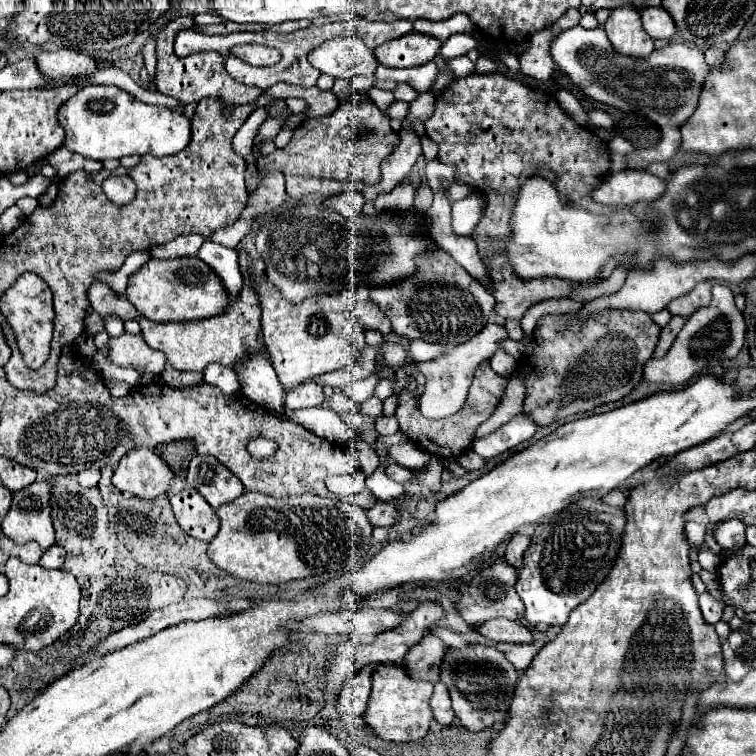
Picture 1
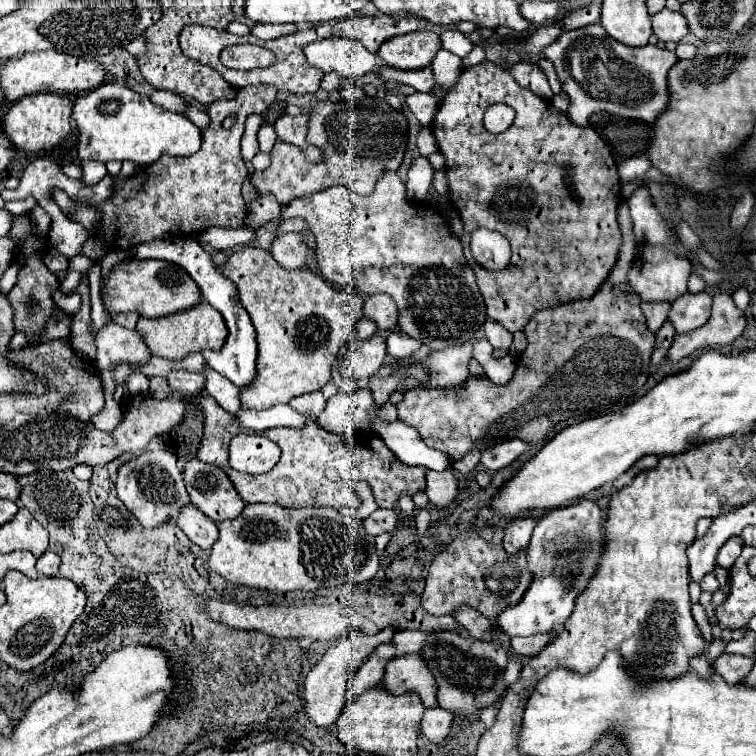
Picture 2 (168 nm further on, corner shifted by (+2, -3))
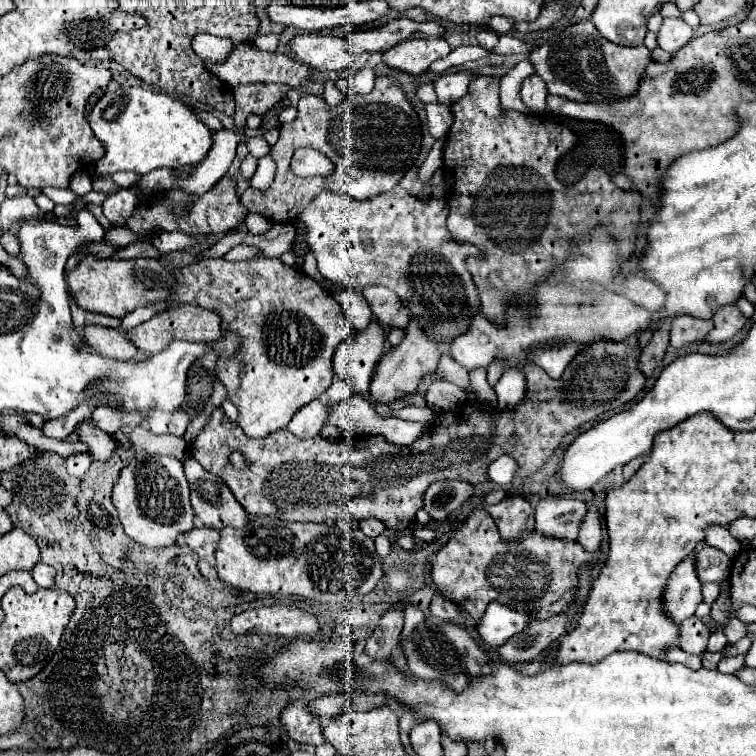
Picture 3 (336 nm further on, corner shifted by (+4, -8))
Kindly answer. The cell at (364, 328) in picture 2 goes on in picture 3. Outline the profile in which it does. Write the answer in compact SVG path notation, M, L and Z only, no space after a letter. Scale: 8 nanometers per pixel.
M344 290L336 296L336 300L340 302L340 306L342 306L342 310L354 330L362 332L364 328L368 328L368 324L372 322L372 312L360 292Z

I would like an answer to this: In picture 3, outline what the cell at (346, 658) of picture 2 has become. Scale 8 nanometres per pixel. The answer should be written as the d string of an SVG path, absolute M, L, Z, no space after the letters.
M300 698L290 702L282 712L282 726L288 730L290 738L300 744L324 744L326 738L322 736L320 718L308 712L308 698Z

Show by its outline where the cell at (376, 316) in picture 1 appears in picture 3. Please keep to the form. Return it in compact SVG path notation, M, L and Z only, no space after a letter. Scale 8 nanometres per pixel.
M372 286L372 288L364 288L362 294L376 322L380 322L386 328L406 328L408 326L410 322L408 310L404 308L404 304L400 304L400 298L392 290Z

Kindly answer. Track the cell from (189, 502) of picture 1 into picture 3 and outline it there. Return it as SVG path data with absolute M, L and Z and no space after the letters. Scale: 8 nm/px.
M196 526L184 534L184 542L200 556L200 558L210 558L216 552L220 540L220 532L206 528L206 526Z

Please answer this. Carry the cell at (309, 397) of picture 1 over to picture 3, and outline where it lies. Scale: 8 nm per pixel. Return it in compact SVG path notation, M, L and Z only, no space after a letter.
M312 400L294 414L294 418L288 422L288 430L292 430L292 434L298 438L312 438L320 434L326 418L328 406L324 406L320 400Z

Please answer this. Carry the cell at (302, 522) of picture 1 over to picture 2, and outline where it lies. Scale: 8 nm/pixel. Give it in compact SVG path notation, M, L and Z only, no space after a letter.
M246 505L242 515L218 523L220 537L210 553L210 567L230 583L266 589L266 591L316 591L320 587L334 589L338 585L368 583L380 569L380 559L374 547L374 537L366 533L362 521L344 517L336 509L306 507L286 509L280 505Z

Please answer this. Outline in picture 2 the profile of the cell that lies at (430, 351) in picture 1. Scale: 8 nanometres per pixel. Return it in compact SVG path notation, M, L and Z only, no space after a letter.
M392 331L386 339L388 343L388 355L394 359L402 359L402 357L410 357L420 343L416 339L410 339L408 335L402 335L402 331Z

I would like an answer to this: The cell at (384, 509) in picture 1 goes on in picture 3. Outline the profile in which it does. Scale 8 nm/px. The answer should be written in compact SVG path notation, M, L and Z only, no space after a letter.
M366 518L366 520L360 520L360 530L366 534L366 536L370 536L370 538L376 538L376 536L380 536L382 532L384 532L384 524L380 522L380 520L376 520L376 518Z

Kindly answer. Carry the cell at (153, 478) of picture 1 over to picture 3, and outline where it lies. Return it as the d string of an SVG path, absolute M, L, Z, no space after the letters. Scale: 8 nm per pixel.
M152 456L130 462L112 490L112 502L124 532L142 546L162 548L176 542L176 538L194 528L194 512L190 506L190 488L184 478L182 462L170 456Z

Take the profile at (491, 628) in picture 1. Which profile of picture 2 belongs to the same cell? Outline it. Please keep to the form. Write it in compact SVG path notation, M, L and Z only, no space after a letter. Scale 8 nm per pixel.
M458 607L458 611L454 611L454 619L476 639L482 639L484 635L490 633L490 621L486 617L482 617L478 611L474 611L472 607Z

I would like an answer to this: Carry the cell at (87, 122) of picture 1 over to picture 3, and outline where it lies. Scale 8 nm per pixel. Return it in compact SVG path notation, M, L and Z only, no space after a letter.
M142 86L106 92L92 108L88 122L104 146L104 156L94 164L94 172L100 176L120 170L148 174L156 168L198 164L212 146L212 130L198 122L190 106Z

